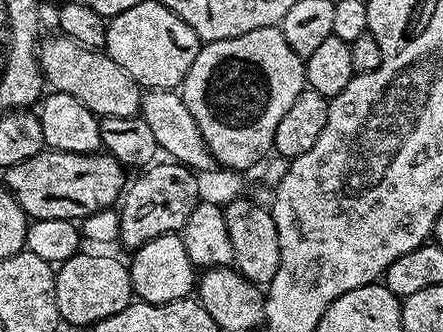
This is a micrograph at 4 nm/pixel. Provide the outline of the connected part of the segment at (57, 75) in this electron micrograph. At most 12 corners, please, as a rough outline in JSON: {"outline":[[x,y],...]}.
{"outline":[[39,42],[45,82],[97,117],[139,114],[141,85],[107,53]]}

